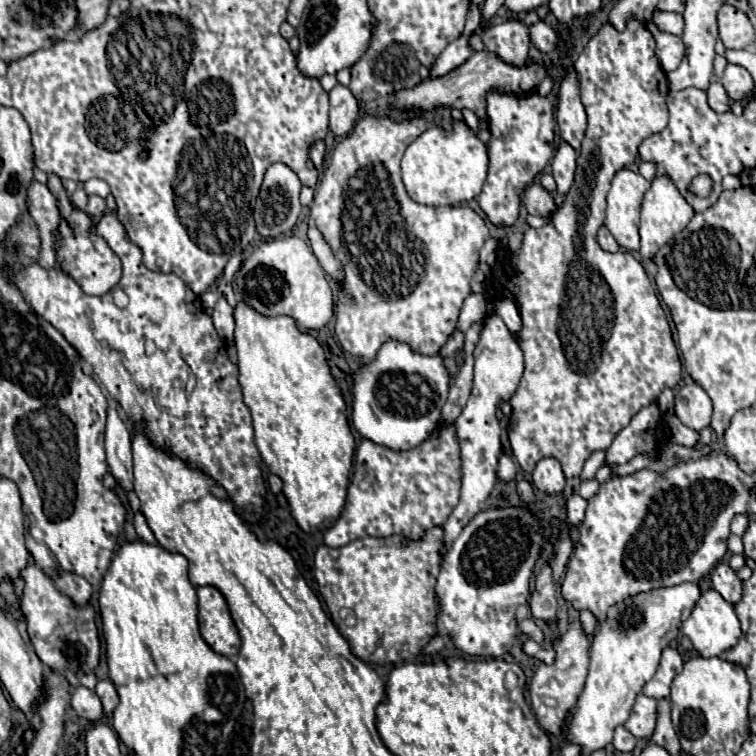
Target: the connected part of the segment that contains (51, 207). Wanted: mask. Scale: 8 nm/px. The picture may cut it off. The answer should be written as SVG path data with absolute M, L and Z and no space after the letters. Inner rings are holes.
M30 183L30 187L28 187L28 211L40 227L42 251L40 251L38 265L42 265L44 269L50 269L56 261L54 259L54 231L58 227L58 210L54 194L40 192L40 185Z

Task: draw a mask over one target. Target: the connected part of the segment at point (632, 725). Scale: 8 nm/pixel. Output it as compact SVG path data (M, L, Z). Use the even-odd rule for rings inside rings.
M638 695L624 727L638 739L648 739L656 727L656 699Z

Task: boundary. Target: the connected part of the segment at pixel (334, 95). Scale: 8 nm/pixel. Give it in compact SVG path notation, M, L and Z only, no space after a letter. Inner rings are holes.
M336 83L329 92L329 128L334 135L346 135L358 119L358 101L348 87Z

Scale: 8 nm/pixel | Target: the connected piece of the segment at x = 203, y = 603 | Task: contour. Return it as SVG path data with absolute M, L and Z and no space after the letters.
M198 587L198 621L204 641L220 655L234 657L240 651L240 637L228 605L216 587Z

